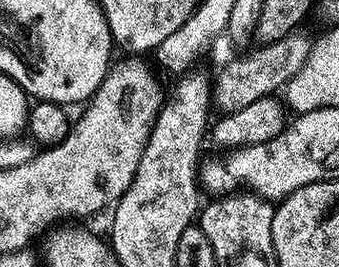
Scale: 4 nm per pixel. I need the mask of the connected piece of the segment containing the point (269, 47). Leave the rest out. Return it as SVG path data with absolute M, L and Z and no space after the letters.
M294 33L283 37L274 43L267 43L258 46L258 51L253 51L250 55L245 55L242 59L233 59L226 67L221 67L217 71L217 76L211 79L211 103L214 108L218 107L218 112L235 113L239 109L251 105L251 101L257 101L265 95L273 95L280 92L288 83L291 77L295 77L295 73L299 73L299 69L303 69L303 61L307 61L311 41L309 37L301 35L302 33Z

